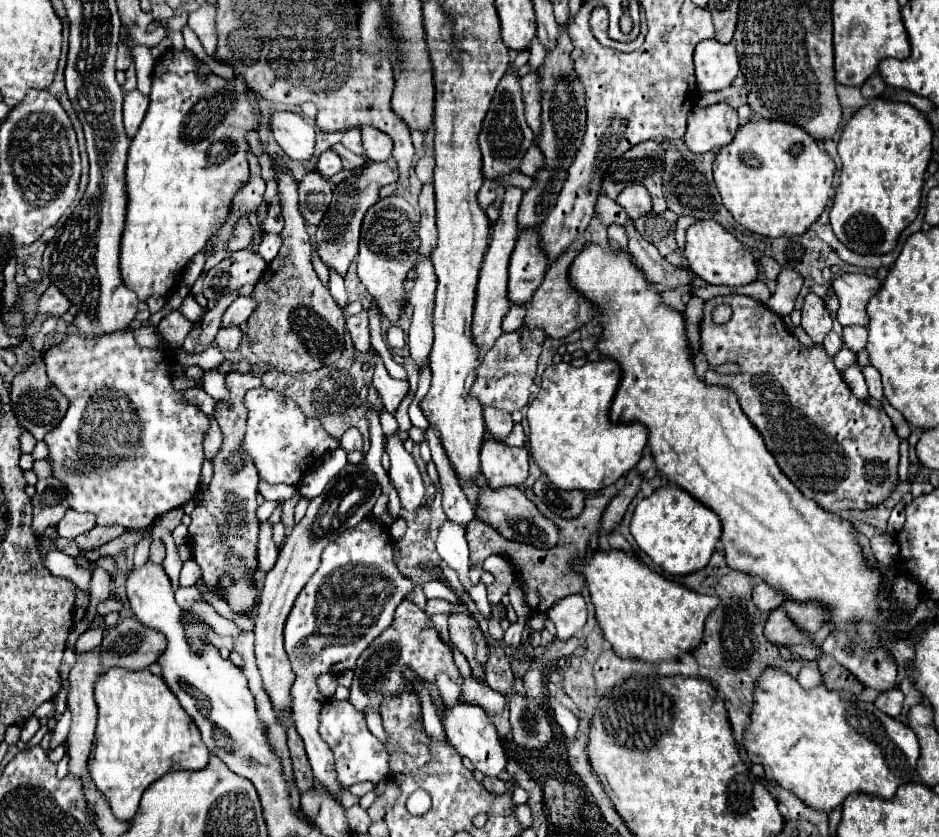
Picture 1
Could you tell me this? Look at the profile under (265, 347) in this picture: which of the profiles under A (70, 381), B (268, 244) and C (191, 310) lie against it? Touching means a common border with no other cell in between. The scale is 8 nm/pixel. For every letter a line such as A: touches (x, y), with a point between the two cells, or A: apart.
A: apart
B: touches (279, 250)
C: apart

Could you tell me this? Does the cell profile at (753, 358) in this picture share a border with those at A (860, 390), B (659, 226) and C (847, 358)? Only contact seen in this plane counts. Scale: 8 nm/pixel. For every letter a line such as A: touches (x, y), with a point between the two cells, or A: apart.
A: touches (850, 388)
B: apart
C: touches (835, 366)

